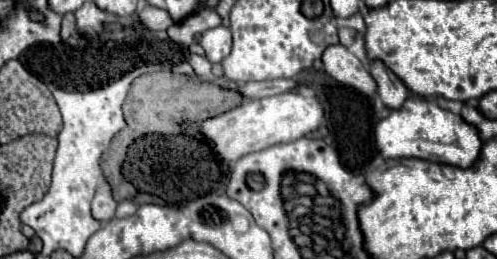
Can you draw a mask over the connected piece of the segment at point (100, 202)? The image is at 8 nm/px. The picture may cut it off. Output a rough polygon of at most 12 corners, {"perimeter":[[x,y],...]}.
{"perimeter":[[103,178],[91,202],[93,218],[111,220],[115,202]]}

